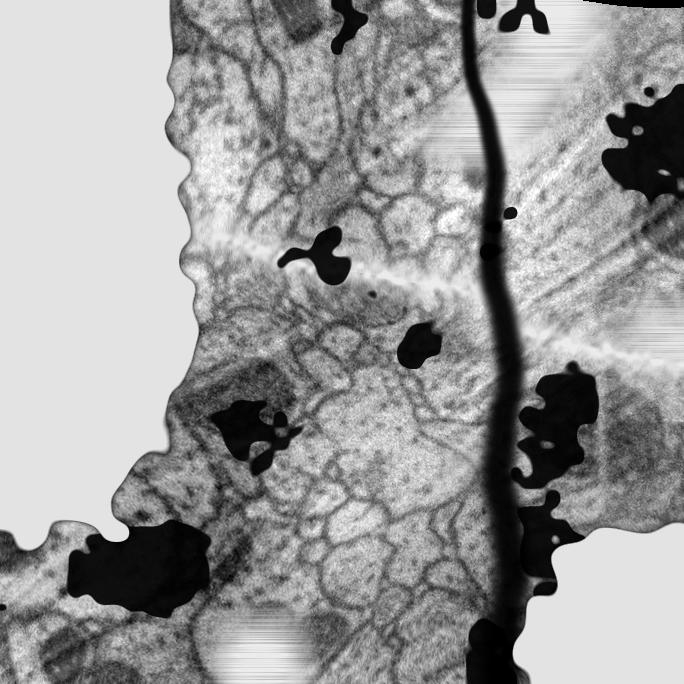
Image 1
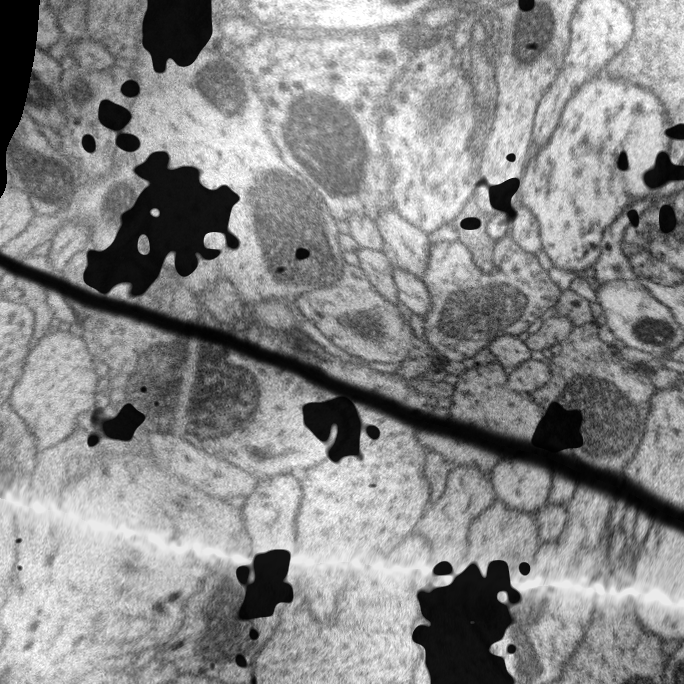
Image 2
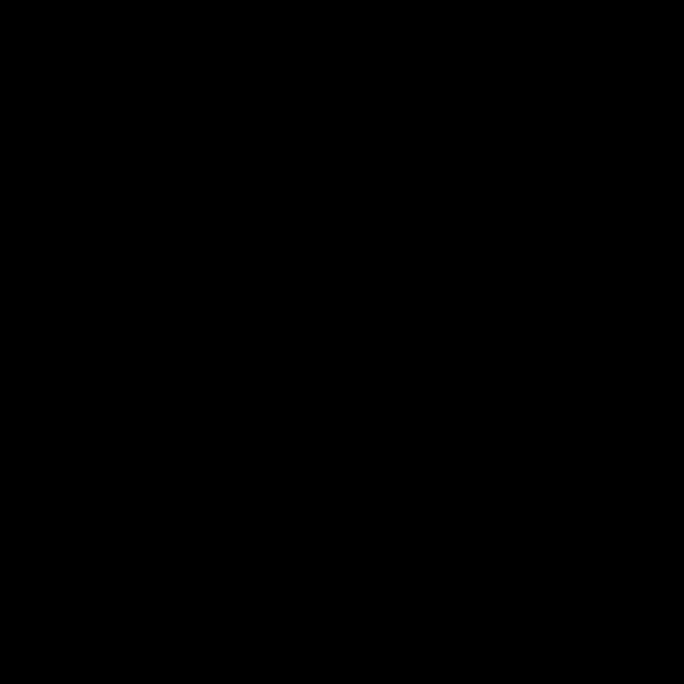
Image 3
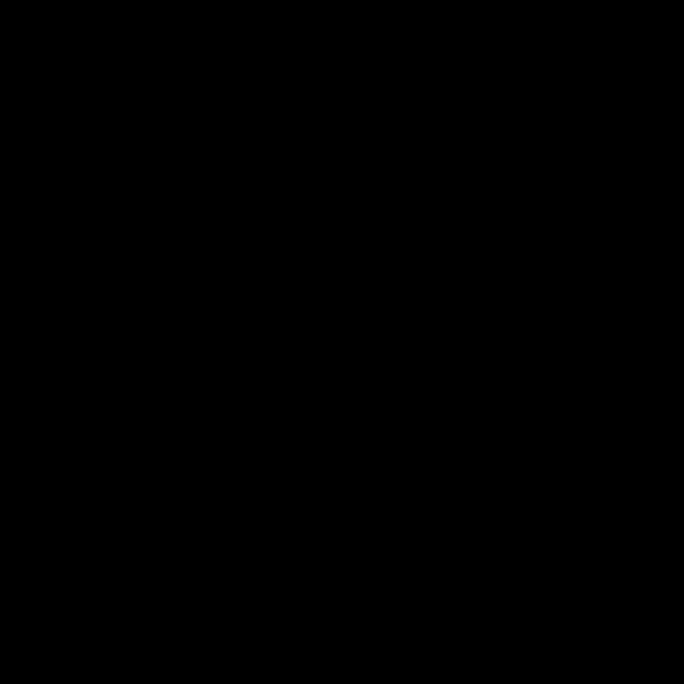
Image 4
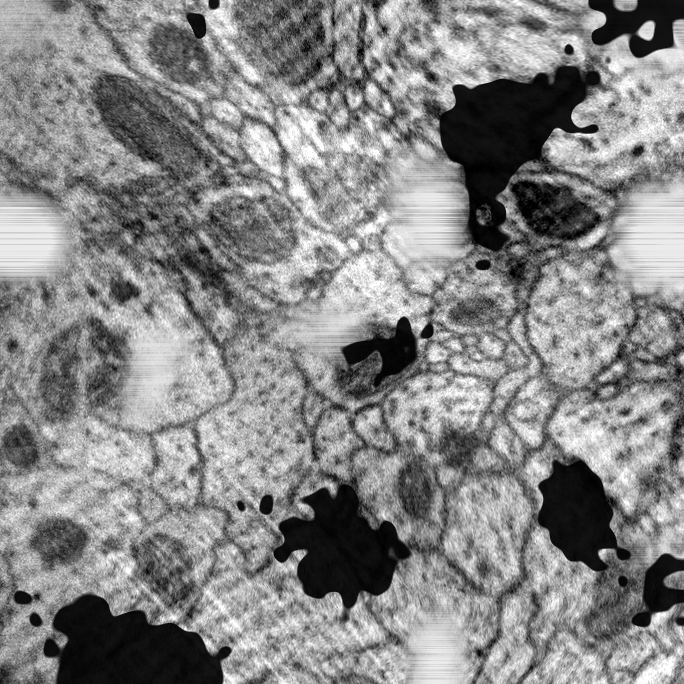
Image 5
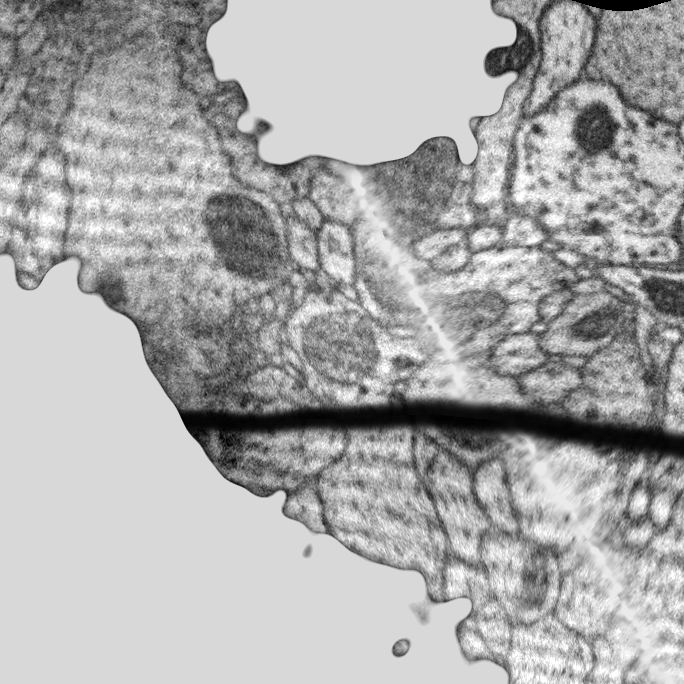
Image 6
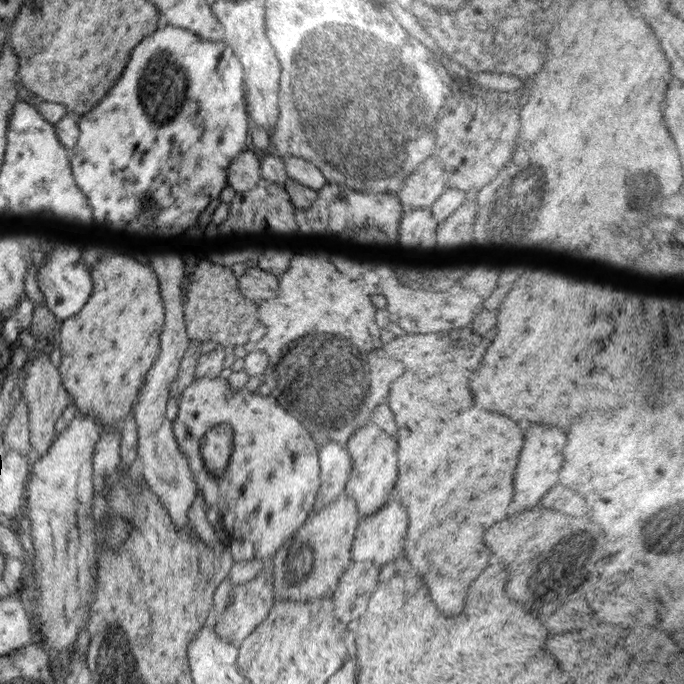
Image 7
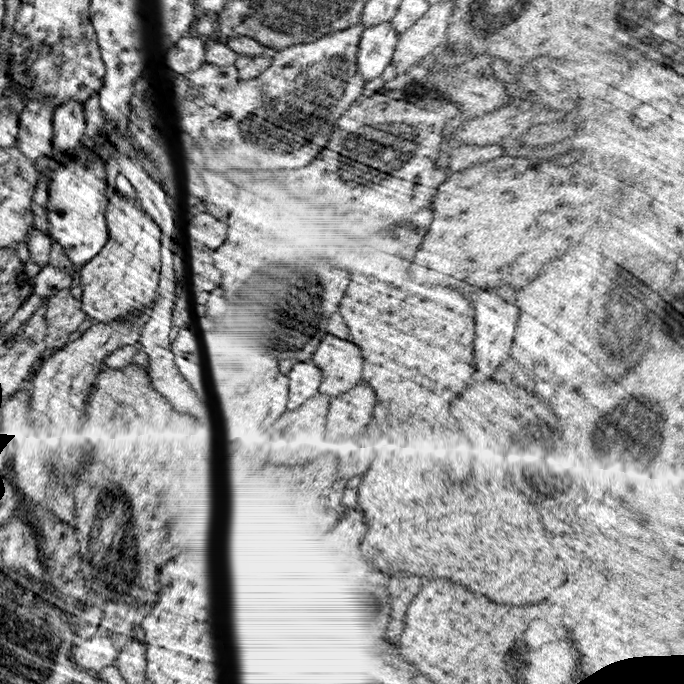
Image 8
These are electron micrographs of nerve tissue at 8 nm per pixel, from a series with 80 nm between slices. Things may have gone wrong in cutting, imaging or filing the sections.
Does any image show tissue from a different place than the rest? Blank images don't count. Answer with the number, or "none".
none

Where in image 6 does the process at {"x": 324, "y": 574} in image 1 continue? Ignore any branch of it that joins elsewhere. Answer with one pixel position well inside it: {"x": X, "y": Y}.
{"x": 522, "y": 584}

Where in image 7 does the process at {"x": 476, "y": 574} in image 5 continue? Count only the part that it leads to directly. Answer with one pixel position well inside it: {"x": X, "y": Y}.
{"x": 249, "y": 607}

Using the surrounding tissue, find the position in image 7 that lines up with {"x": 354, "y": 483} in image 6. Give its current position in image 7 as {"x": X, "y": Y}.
{"x": 474, "y": 441}

